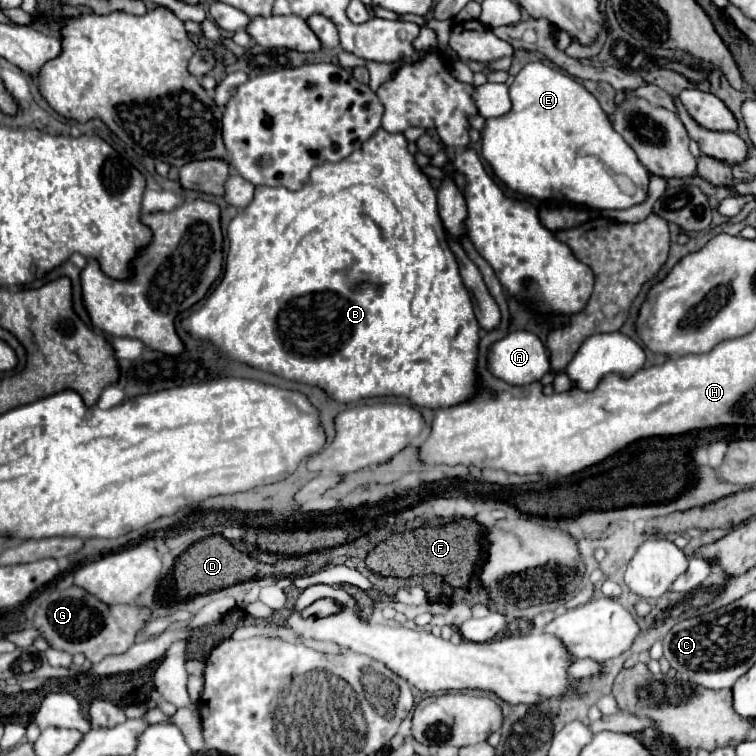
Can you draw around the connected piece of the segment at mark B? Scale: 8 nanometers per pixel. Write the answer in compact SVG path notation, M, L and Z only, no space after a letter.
M378 128L376 134L366 140L358 150L340 162L324 162L310 172L310 182L300 190L286 190L284 186L256 186L254 200L240 210L228 224L230 250L226 256L226 272L214 292L206 302L192 310L184 320L182 328L196 340L212 344L220 356L232 358L236 362L248 364L282 376L286 380L296 380L312 384L328 392L338 402L356 402L374 396L404 396L420 408L444 408L460 404L476 392L476 356L478 356L478 332L480 326L474 316L470 294L460 278L458 262L444 240L444 226L438 216L436 190L432 188L428 176L424 176L414 156L406 148L404 134L390 134Z

